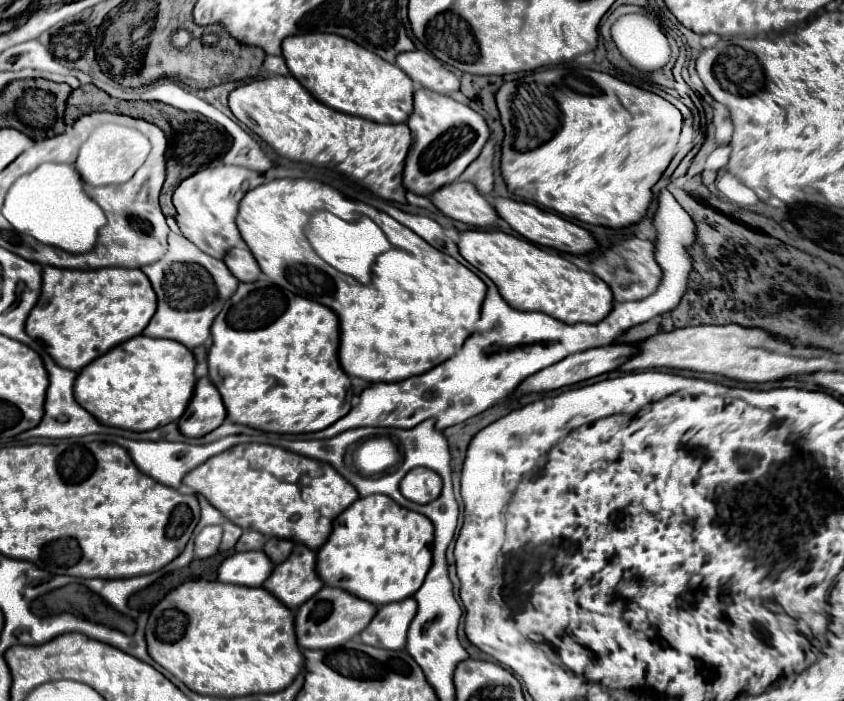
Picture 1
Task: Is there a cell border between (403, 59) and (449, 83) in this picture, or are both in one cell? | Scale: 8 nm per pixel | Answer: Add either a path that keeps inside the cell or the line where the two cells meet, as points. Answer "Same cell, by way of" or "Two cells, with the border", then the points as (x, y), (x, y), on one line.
Same cell, by way of (431, 79), (445, 76)

